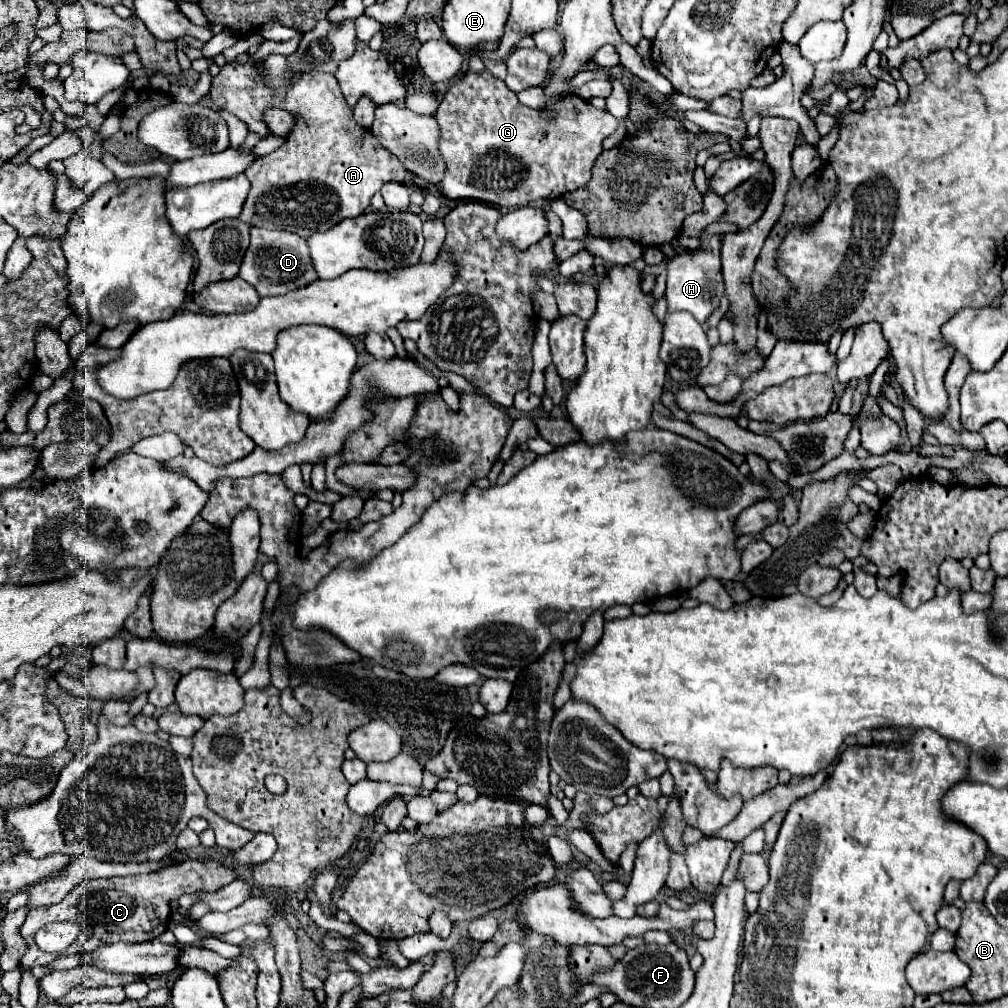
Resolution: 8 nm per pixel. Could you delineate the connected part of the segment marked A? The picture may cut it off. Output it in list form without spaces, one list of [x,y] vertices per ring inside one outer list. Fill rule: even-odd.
[[[297,74],[279,108],[295,116],[295,126],[281,148],[261,156],[245,170],[251,192],[241,220],[249,226],[287,230],[309,238],[315,232],[329,230],[339,220],[363,214],[371,196],[385,182],[403,182],[407,170],[379,146],[369,130],[353,120],[353,110],[347,106],[333,74]]]

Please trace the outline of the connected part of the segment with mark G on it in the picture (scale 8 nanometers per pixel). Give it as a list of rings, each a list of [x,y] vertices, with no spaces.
[[[483,70],[483,72],[467,72],[465,78],[459,84],[453,84],[449,88],[449,92],[443,96],[443,100],[441,100],[439,108],[437,108],[435,120],[441,126],[441,144],[439,144],[439,150],[441,150],[441,156],[447,162],[447,174],[445,174],[445,180],[441,182],[443,194],[447,198],[451,198],[451,200],[479,200],[479,202],[495,204],[499,208],[509,208],[509,210],[511,208],[519,208],[519,206],[527,206],[527,204],[531,204],[535,200],[555,200],[555,198],[559,198],[565,192],[571,192],[571,190],[577,190],[579,186],[585,186],[591,180],[591,168],[593,168],[597,156],[603,152],[603,140],[617,130],[617,120],[607,110],[597,110],[587,100],[583,100],[583,98],[579,98],[579,96],[575,96],[573,93],[566,94],[561,100],[561,103],[555,105],[555,112],[549,118],[545,108],[533,110],[533,108],[521,104],[519,98],[517,98],[517,94],[513,90],[509,90],[505,86],[505,82],[499,80],[499,78],[495,78],[489,70]]]

